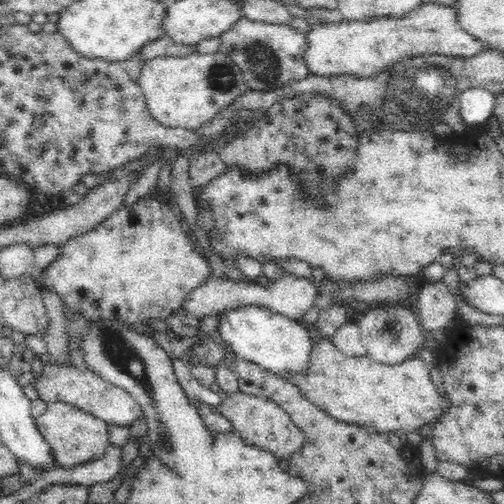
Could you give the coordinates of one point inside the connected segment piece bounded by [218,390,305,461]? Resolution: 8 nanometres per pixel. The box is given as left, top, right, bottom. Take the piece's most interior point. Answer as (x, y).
(261, 422)

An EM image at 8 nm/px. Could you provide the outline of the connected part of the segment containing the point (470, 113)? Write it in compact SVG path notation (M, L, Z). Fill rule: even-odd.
M468 88L459 94L460 119L468 124L482 125L493 116L495 93L486 88Z

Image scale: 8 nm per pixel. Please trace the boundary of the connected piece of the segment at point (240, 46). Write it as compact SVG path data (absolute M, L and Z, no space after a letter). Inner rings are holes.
M240 19L232 28L220 35L222 44L218 53L225 53L240 67L247 87L252 91L266 92L310 76L306 51L309 38L302 31L286 25L275 25Z

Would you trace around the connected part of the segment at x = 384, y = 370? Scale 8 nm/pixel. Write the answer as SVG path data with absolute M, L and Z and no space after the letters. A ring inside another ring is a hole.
M317 337L314 340L310 368L305 374L288 376L289 381L318 408L336 420L346 421L348 424L367 426L374 431L382 433L414 432L428 422L438 422L444 415L444 410L449 408L450 399L440 398L432 379L428 376L428 366L424 366L422 359L414 356L396 366L380 364L372 360L367 354L357 357L346 356L336 348L328 339Z

